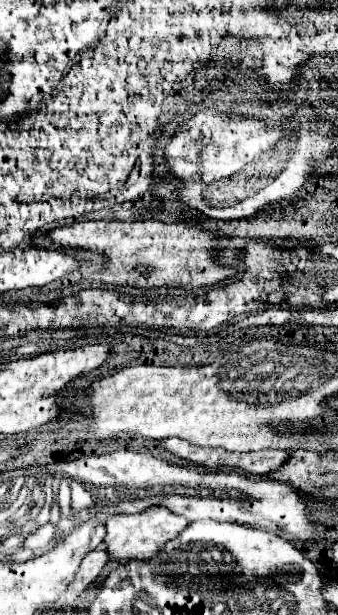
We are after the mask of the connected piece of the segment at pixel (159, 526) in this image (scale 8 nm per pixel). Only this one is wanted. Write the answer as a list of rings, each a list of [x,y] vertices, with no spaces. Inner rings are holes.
[[[151,507],[147,513],[139,513],[139,515],[115,515],[105,523],[107,555],[115,561],[151,559],[151,557],[155,557],[155,553],[159,553],[159,549],[167,541],[175,539],[187,527],[187,523],[189,523],[187,519],[167,511],[163,507]]]

